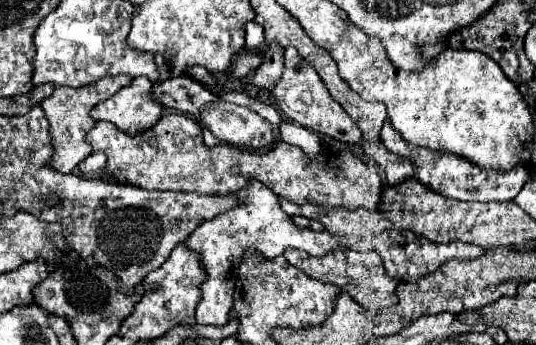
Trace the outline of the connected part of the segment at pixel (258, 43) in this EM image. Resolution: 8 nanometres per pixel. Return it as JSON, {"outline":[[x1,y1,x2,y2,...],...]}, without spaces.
{"outline":[[250,21,244,26,246,28,246,50,248,52,260,52,264,48,264,29,254,21]]}

